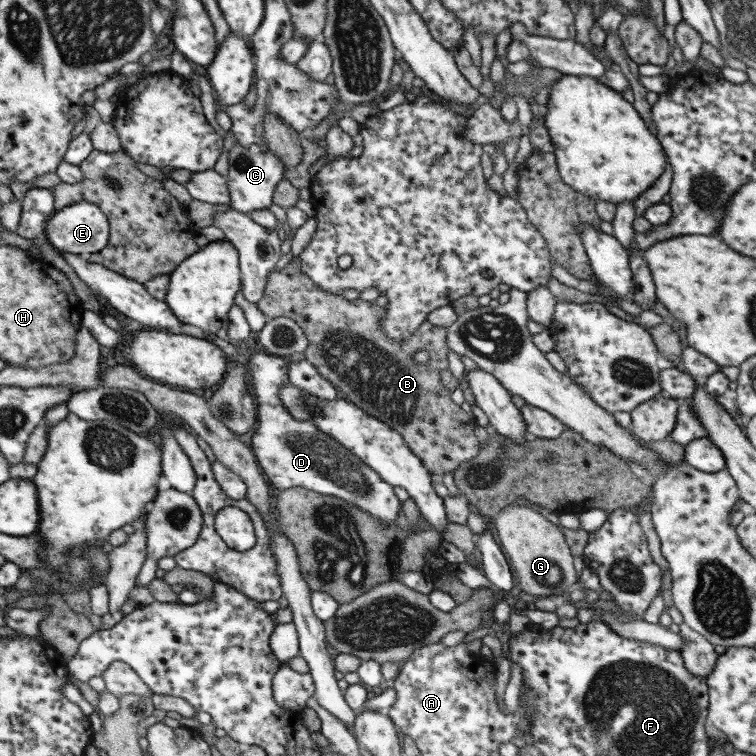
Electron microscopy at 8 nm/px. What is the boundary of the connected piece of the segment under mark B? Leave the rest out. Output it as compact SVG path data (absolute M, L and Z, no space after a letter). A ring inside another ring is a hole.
M298 257L292 261L290 259L281 269L268 272L261 298L255 304L267 319L285 317L296 322L307 337L308 345L302 352L305 360L314 366L325 380L343 392L343 400L352 402L369 416L388 424L398 432L432 477L451 472L458 464L465 463L478 453L481 444L473 434L476 426L473 415L463 412L459 405L449 399L450 390L440 379L440 373L447 369L446 328L425 320L413 331L410 338L400 342L391 340L380 329L380 320L385 316L384 307L379 307L374 302L361 301L359 298L347 301L342 295L323 293L323 289L315 287L309 277L300 271ZM417 351L427 353L428 361L423 364L415 363L413 356Z

